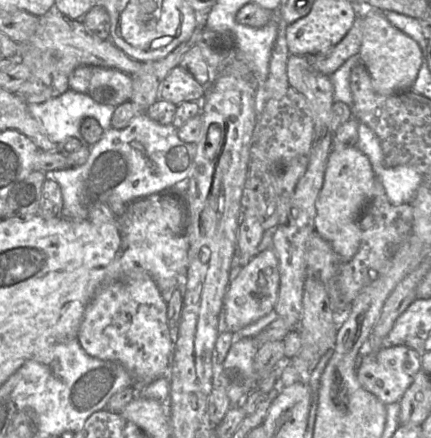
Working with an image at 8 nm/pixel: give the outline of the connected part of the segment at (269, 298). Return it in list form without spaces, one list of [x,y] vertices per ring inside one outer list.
[[[273,248],[253,256],[235,271],[224,297],[223,327],[235,334],[274,310],[280,284],[279,261]]]

